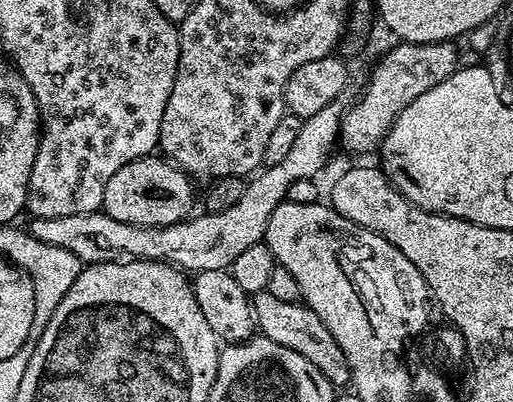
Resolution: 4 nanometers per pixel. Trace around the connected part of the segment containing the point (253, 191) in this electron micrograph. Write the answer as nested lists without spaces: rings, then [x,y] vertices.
[[[336,100],[330,102],[321,112],[303,119],[301,132],[297,132],[297,141],[289,148],[289,153],[281,164],[260,169],[244,185],[241,200],[233,204],[233,208],[225,208],[225,212],[202,212],[188,216],[182,222],[174,222],[168,226],[138,226],[125,224],[121,220],[113,220],[113,216],[102,212],[82,214],[81,216],[57,216],[56,218],[31,218],[29,232],[37,240],[45,244],[53,244],[57,248],[65,248],[77,256],[80,263],[113,262],[119,259],[138,260],[144,258],[150,262],[169,262],[179,267],[184,272],[198,272],[200,270],[226,270],[231,267],[233,260],[245,252],[253,244],[264,241],[267,237],[269,216],[273,216],[273,208],[277,208],[287,197],[289,184],[293,180],[315,178],[318,170],[327,162],[331,149],[336,149],[339,140],[339,125],[343,122],[344,103]]]

